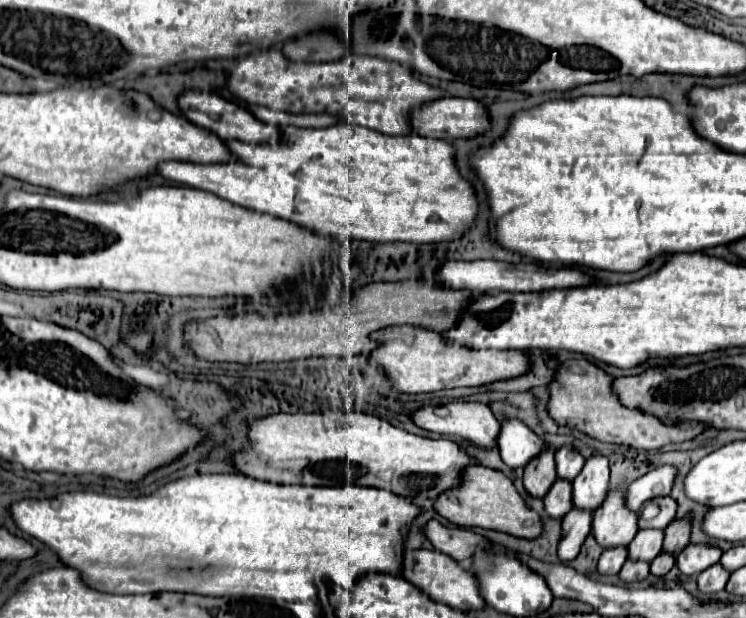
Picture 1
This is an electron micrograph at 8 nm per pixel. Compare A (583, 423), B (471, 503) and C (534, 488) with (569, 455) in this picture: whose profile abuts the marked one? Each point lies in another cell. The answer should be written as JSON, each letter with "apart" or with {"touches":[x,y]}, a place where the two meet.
{"A":"apart","B":"apart","C":{"touches":[554,465]}}

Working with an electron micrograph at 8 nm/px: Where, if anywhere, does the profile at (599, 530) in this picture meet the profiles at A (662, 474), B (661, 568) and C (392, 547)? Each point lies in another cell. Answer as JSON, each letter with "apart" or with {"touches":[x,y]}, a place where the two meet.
{"A":{"touches":[625,503]},"B":"apart","C":"apart"}

